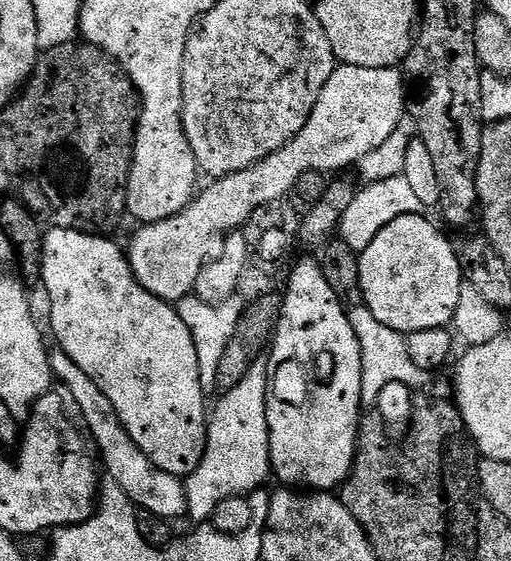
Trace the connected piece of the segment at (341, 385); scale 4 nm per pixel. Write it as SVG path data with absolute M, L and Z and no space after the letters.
M316 260L301 261L292 266L293 274L289 277L289 286L281 297L281 318L273 330L271 348L267 353L267 392L265 394L265 414L269 428L269 463L274 478L281 480L285 487L300 487L305 491L333 491L345 484L349 473L353 470L353 461L356 459L359 446L357 446L357 424L361 421L363 406L361 403L361 376L363 363L361 362L361 344L349 322L347 309L341 304L339 298L323 277L323 271Z

